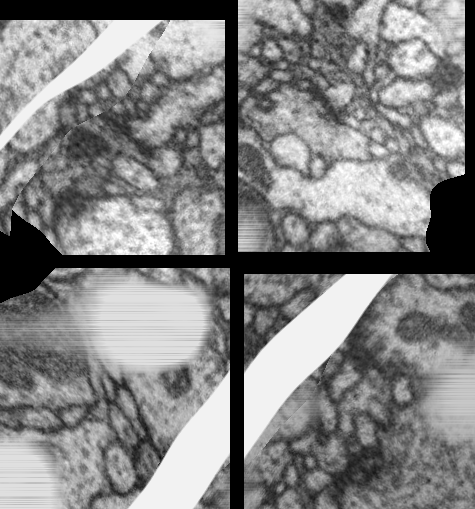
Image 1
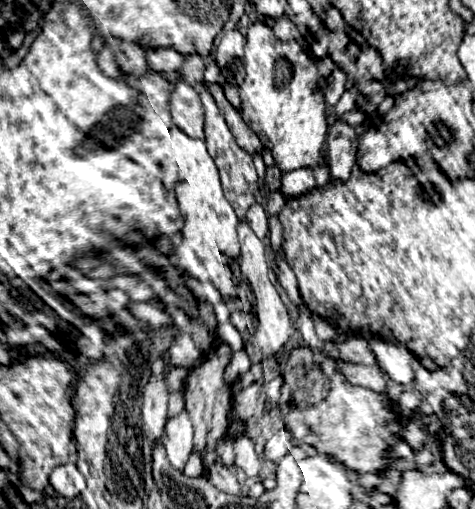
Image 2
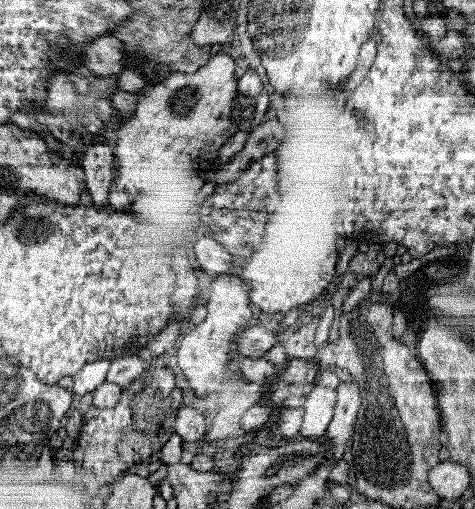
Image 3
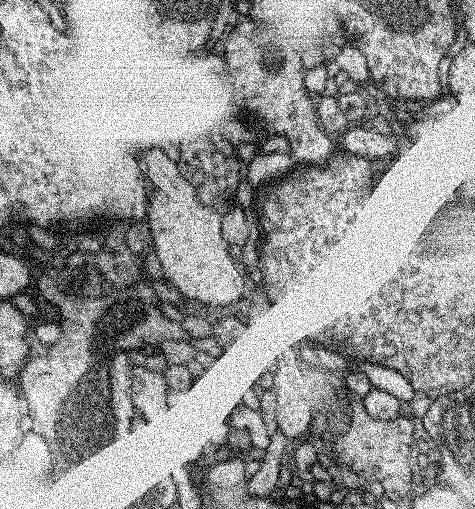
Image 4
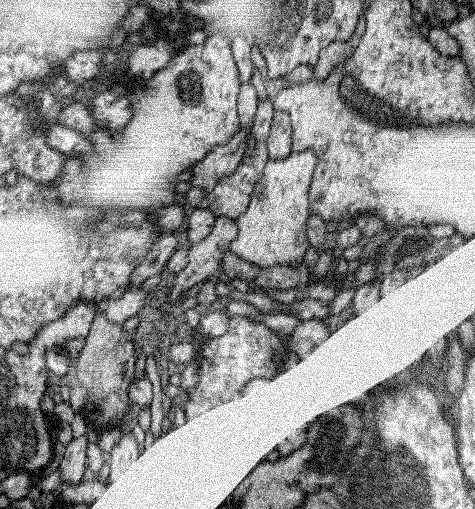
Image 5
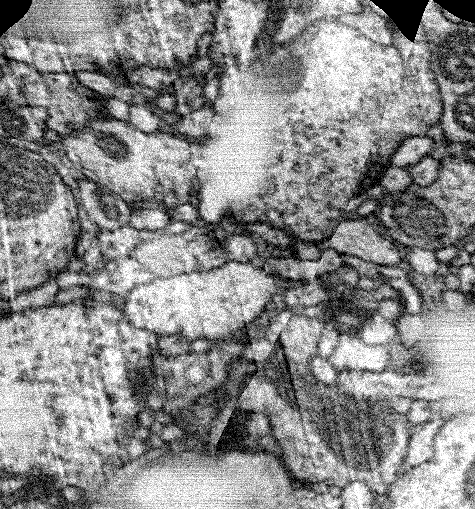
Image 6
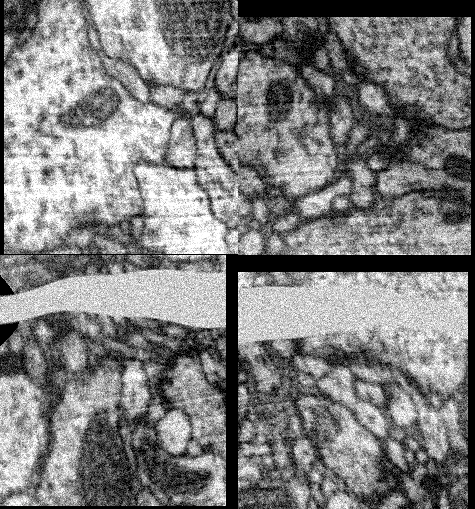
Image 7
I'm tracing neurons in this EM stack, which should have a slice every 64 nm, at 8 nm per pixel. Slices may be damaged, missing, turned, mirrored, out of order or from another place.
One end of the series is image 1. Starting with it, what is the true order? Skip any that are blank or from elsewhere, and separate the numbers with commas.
1, 5, 7, 2, 3, 6, 4

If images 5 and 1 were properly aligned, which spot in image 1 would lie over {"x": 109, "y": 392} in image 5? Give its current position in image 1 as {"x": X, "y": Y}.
{"x": 425, "y": 73}

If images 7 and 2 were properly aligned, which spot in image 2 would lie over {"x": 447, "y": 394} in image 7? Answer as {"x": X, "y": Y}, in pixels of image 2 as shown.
{"x": 447, "y": 356}

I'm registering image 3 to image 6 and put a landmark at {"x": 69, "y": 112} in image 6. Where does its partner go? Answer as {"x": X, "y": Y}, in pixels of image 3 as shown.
{"x": 179, "y": 58}

